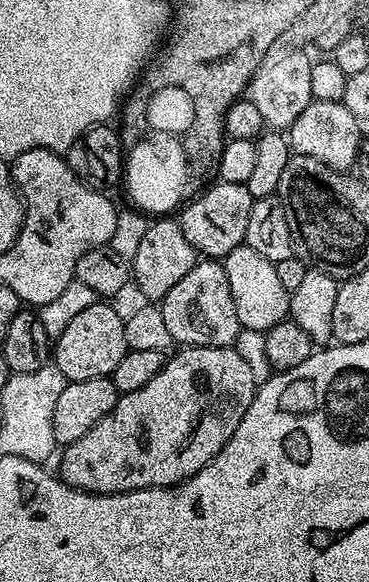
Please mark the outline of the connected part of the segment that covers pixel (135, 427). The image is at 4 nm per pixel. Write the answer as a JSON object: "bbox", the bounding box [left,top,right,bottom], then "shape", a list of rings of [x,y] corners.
{"bbox":[58,346,256,495],"shape":[[[184,346],[172,359],[170,356],[162,369],[146,385],[141,385],[141,389],[133,389],[128,395],[120,394],[115,408],[101,417],[85,437],[62,448],[58,478],[77,491],[91,491],[94,495],[119,495],[122,491],[173,487],[183,483],[221,453],[229,437],[233,437],[233,429],[241,425],[241,417],[245,417],[245,409],[249,409],[256,390],[253,369],[249,369],[234,346]]]}

